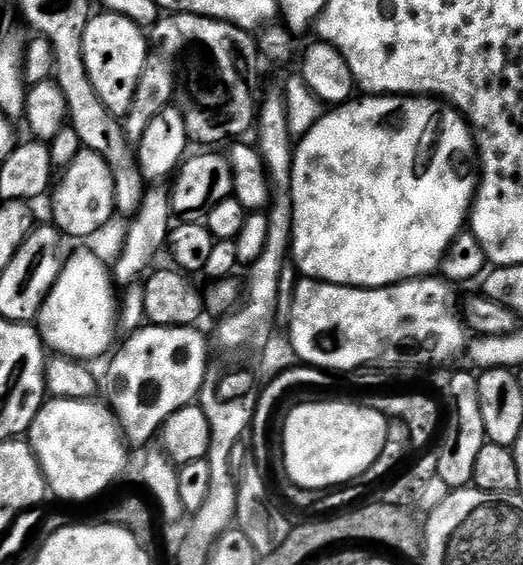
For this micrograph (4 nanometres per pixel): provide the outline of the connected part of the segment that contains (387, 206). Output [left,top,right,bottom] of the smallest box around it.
[290,94,478,290]

